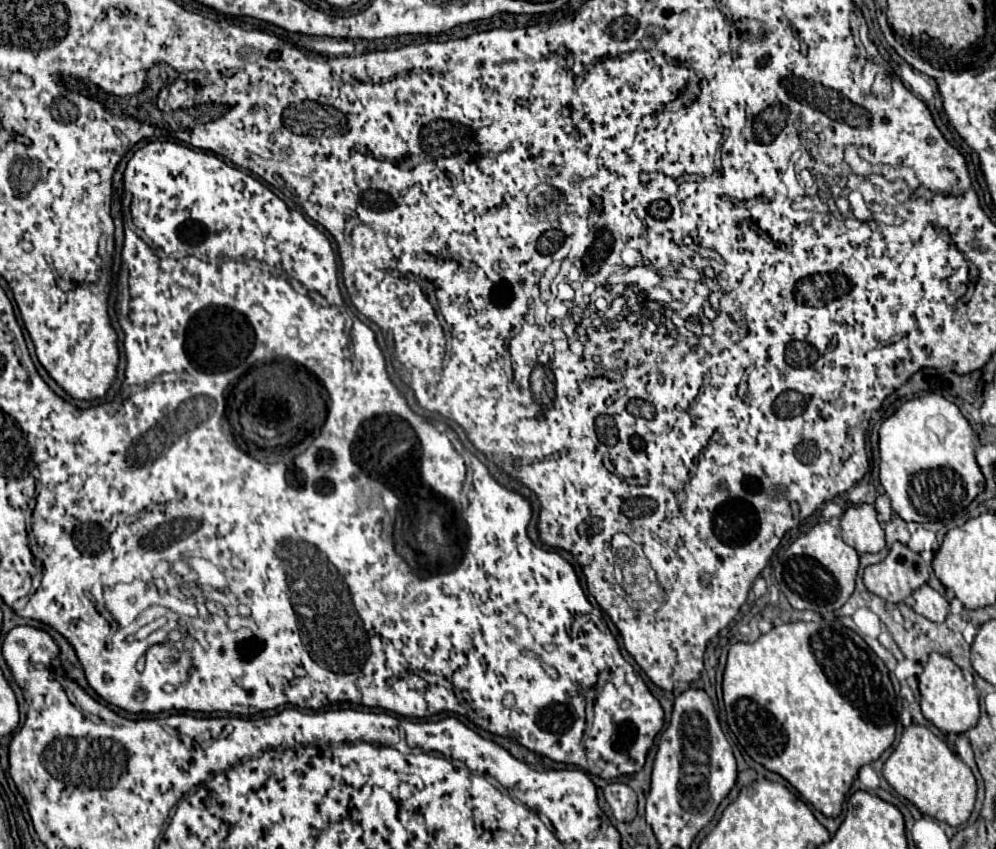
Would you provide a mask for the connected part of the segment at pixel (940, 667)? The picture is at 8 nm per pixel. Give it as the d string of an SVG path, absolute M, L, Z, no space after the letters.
M932 653L928 663L924 665L922 675L918 677L918 687L922 695L922 713L924 717L944 733L964 733L978 723L980 705L978 691L972 683L968 683L960 671L960 667L946 655Z

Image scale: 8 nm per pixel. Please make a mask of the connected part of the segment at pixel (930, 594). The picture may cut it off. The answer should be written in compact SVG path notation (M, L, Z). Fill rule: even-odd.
M922 585L918 587L914 593L914 611L924 615L926 619L934 621L934 623L942 623L948 615L948 601L934 591L930 585Z

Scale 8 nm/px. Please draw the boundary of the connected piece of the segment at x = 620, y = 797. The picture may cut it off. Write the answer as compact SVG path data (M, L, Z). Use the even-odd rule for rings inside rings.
M608 783L604 789L604 797L610 803L616 821L630 823L636 817L638 797L636 793L624 783Z

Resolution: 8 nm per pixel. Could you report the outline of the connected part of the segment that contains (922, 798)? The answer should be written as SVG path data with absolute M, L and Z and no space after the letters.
M912 723L904 727L902 739L882 767L884 779L910 803L914 803L924 815L958 827L968 821L976 801L976 779L968 765L950 751L950 747L938 739L926 725Z

